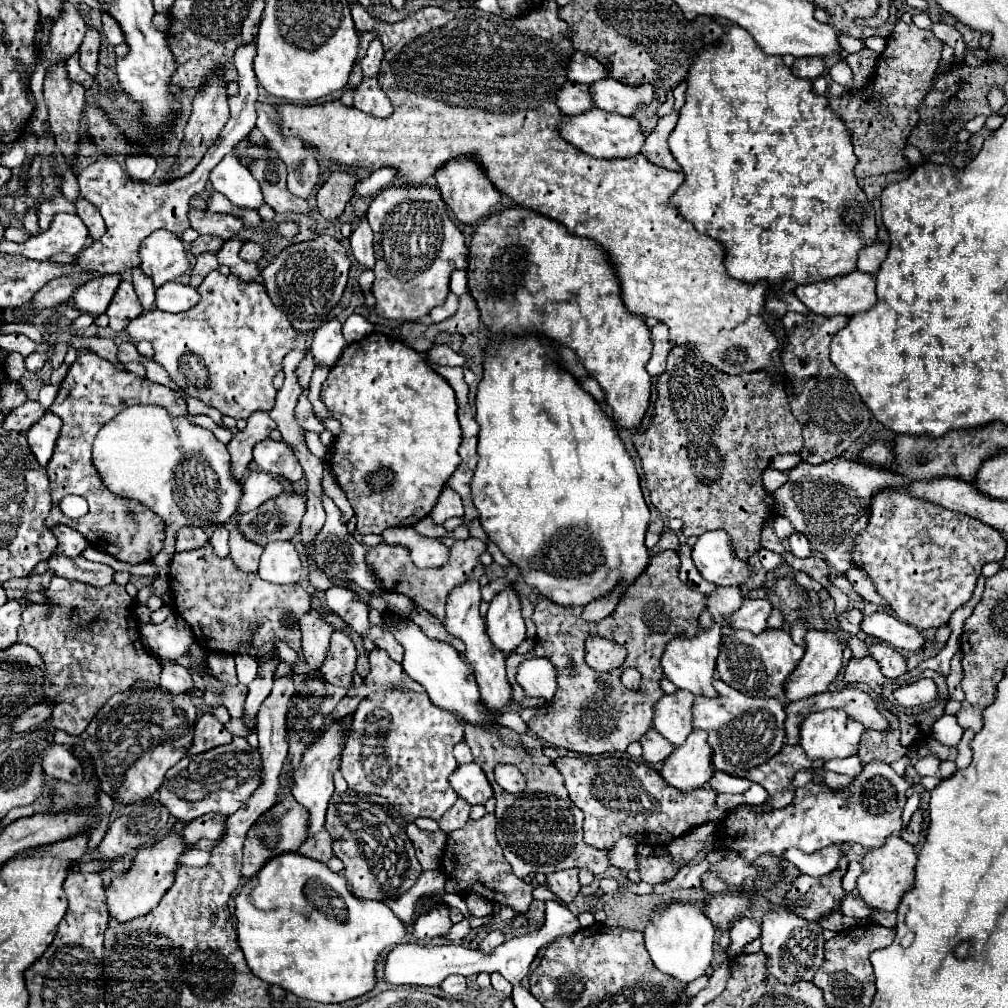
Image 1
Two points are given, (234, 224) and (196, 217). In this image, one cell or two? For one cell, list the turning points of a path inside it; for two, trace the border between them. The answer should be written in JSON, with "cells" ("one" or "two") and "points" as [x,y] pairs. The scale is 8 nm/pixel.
{"cells":"one","points":[[230,222],[203,224]]}

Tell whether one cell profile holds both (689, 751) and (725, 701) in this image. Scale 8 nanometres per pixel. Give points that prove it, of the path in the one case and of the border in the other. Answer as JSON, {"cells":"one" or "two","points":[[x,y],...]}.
{"cells":"two","points":[[694,728],[706,731],[706,734],[708,735],[707,743],[709,743],[709,745],[711,746],[712,762],[716,770]]}

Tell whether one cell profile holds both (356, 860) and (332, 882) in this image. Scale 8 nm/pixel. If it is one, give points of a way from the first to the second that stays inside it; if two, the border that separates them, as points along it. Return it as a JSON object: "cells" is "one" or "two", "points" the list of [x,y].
{"cells":"two","points":[[343,874],[346,877],[346,880],[348,881],[350,892],[352,892],[352,894],[355,897],[358,897],[362,900],[382,901]]}

